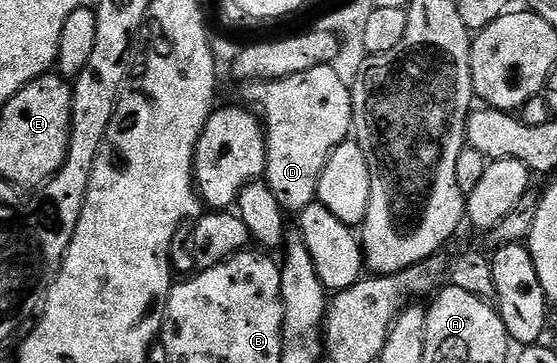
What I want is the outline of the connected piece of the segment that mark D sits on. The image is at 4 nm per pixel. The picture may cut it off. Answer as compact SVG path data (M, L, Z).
M334 66L314 67L305 73L297 73L288 79L255 81L250 84L254 110L261 116L263 133L267 137L267 169L265 182L277 197L279 206L287 213L304 211L316 202L319 178L323 165L342 143L352 138L353 101L348 80L335 72Z

